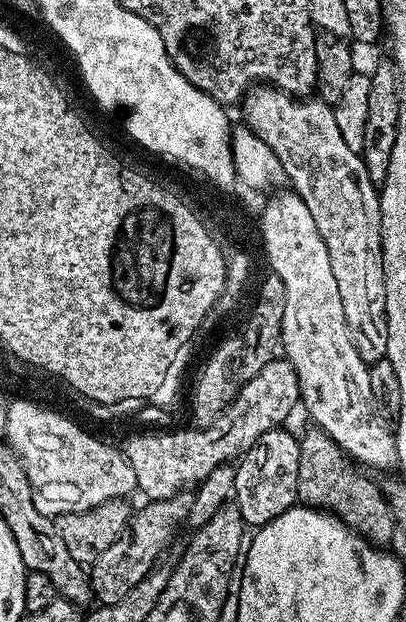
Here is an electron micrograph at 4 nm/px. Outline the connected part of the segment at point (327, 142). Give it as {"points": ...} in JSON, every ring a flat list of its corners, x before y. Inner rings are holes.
{"points":[[257,84,252,87,244,95,243,103,245,102,245,118,243,118,244,125,248,126,250,129,254,131,254,133,258,134,259,137,267,144,267,147,271,148,275,156,279,158,279,163,283,166,283,172,285,173,285,177,291,185,291,190,294,194,297,194,303,200,303,204,307,204,307,212,311,212,311,220,315,220,315,228,319,232,319,236,323,236,323,244,327,244,327,248,329,249,329,255,331,256,331,272,335,272,335,280,339,284,339,300,343,300,343,316,347,320,347,328,349,329,349,335,351,336,351,340,355,344,355,348,359,352,359,356,364,360,366,364,372,364,378,362,380,358,384,358,385,353,387,352,387,316,385,315,385,281,383,280,383,256,381,255,381,217,379,216,379,190,376,185,373,184,371,179,368,178,368,170,365,167,364,160,362,155,358,153,358,151,352,150,351,148,347,148,347,144,343,141,342,134,339,133,339,124,335,124,335,116,333,115,333,106,328,102,322,102,320,100,314,100,314,102,305,102,309,100,302,100,300,97,294,96,272,84]]}

